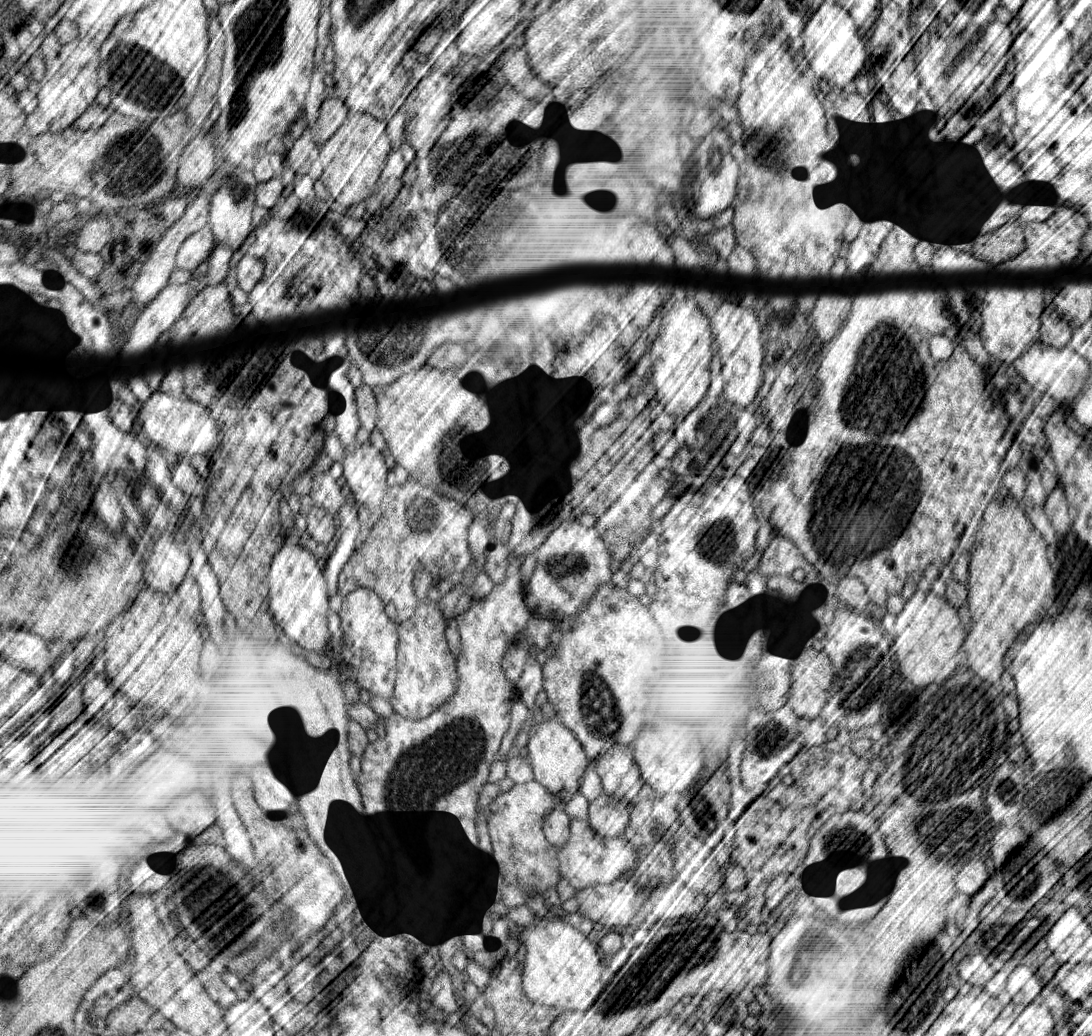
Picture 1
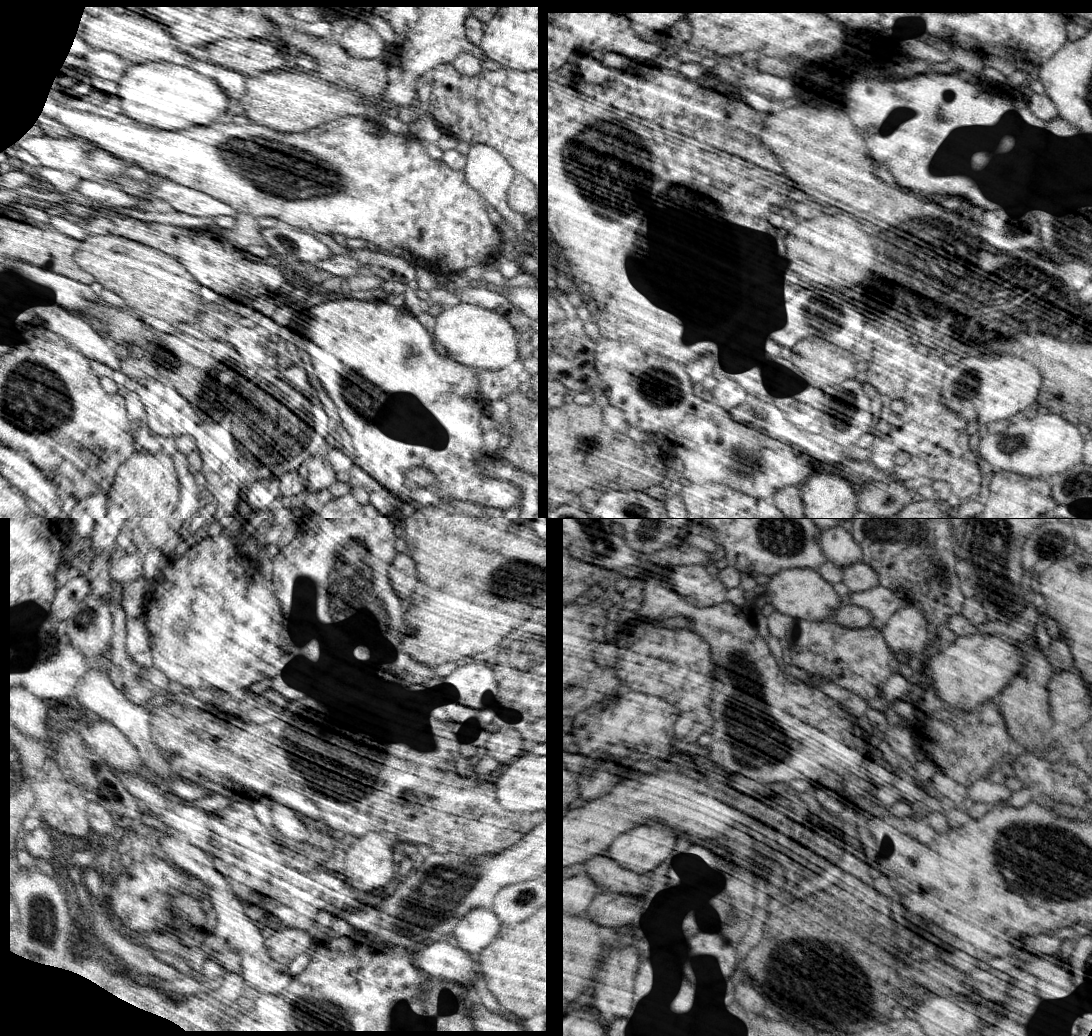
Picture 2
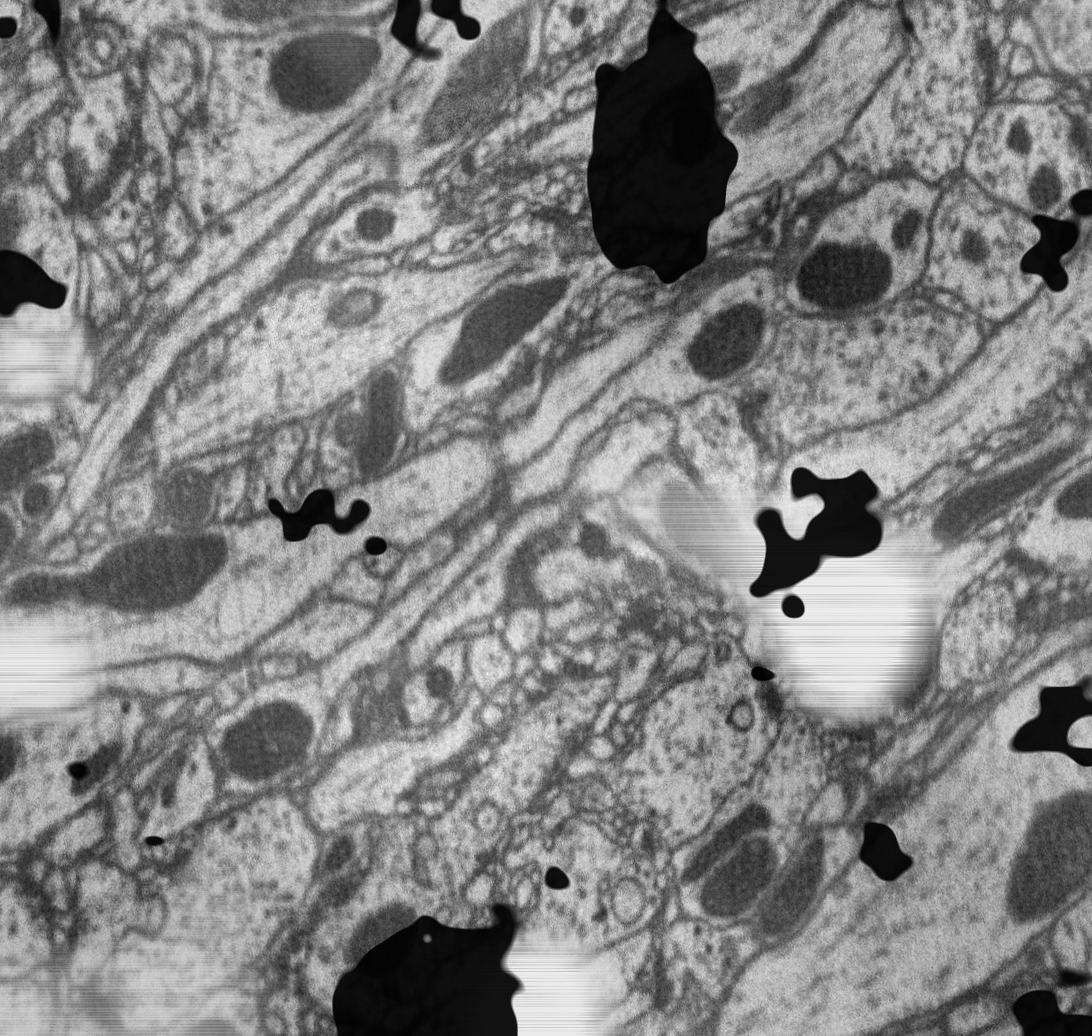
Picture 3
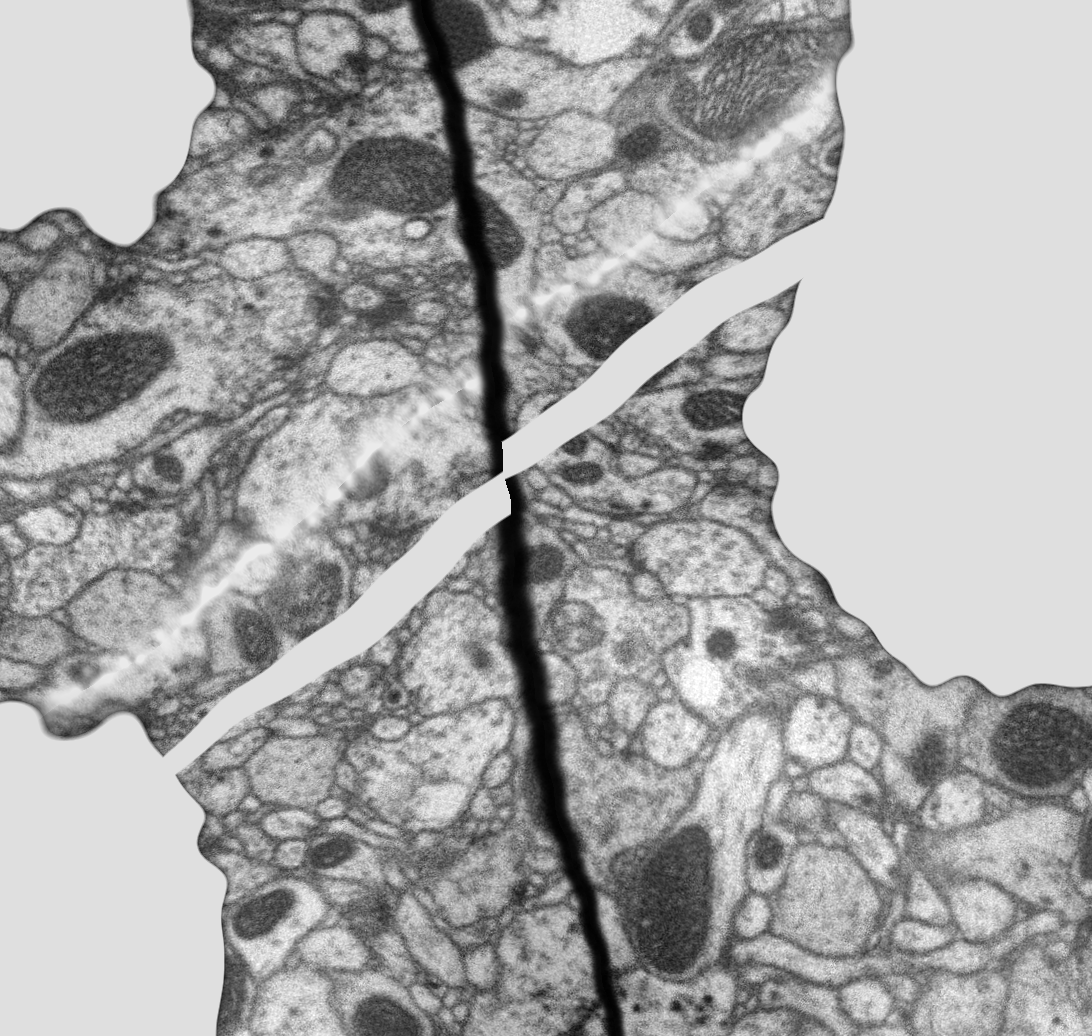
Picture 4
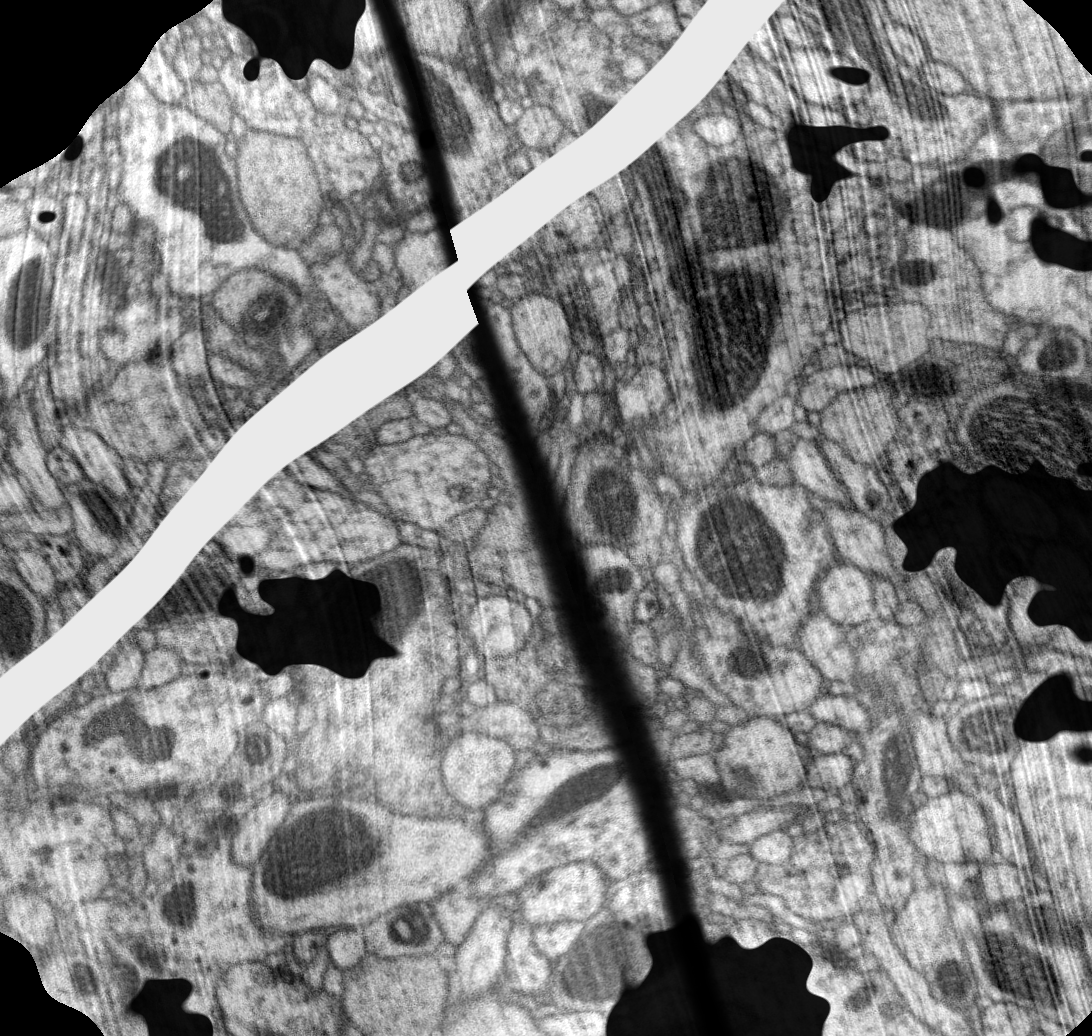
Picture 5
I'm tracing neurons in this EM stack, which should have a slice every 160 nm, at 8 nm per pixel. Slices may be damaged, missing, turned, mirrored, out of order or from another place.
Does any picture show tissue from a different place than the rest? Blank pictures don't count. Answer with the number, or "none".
3

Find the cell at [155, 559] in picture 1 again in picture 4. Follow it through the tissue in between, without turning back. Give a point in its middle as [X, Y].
[753, 915]

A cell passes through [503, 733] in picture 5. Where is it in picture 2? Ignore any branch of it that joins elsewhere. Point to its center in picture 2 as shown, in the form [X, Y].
[505, 743]

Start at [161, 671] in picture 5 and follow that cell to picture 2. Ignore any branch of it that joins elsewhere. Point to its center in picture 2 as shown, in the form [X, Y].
[235, 931]

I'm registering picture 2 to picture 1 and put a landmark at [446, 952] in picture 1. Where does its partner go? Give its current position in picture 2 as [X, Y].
[904, 789]

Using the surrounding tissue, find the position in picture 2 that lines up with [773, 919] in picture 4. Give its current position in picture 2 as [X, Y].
[494, 950]

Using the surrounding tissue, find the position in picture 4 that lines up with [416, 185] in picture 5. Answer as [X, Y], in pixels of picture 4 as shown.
[197, 472]

